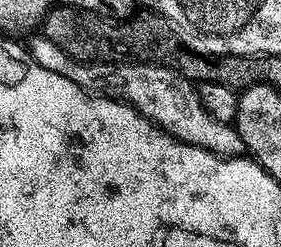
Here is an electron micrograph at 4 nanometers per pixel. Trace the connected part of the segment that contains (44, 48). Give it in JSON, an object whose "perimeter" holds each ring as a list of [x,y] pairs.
{"perimeter":[[[43,34],[30,35],[28,40],[27,51],[39,66],[43,66],[43,70],[51,70],[55,74],[63,74],[63,78],[71,78],[75,86],[84,88],[87,92],[125,101],[175,139],[205,148],[217,156],[240,156],[245,152],[245,143],[243,138],[239,138],[236,127],[227,122],[219,122],[216,118],[211,118],[211,114],[207,114],[197,93],[197,84],[183,74],[166,68],[164,64],[76,60],[59,50],[59,46],[55,46],[55,42],[51,42],[51,38]]]}

